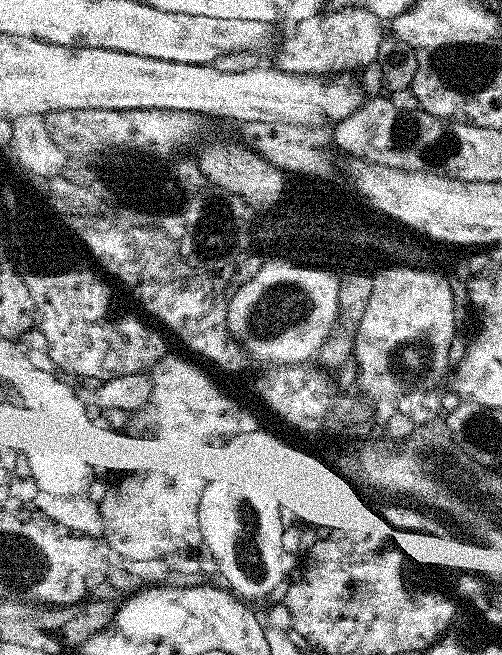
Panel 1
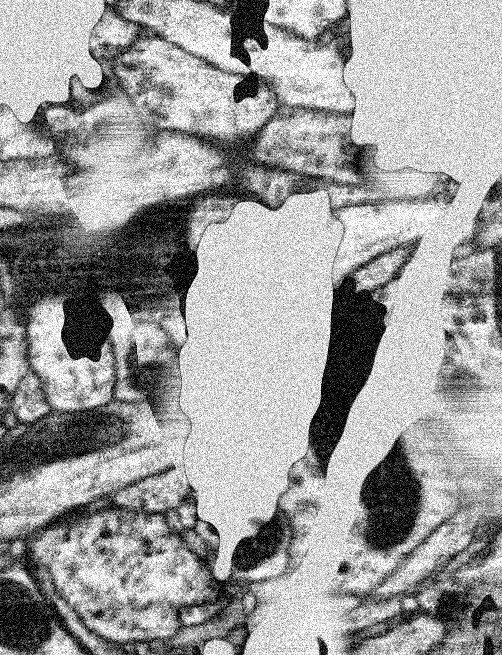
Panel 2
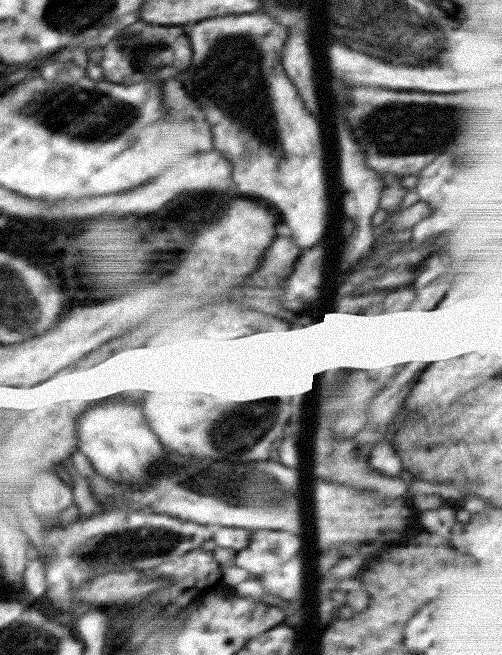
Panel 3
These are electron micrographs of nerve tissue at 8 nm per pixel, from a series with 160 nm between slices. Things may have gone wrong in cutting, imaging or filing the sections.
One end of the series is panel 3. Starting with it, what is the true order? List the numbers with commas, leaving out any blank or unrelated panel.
3, 2, 1

